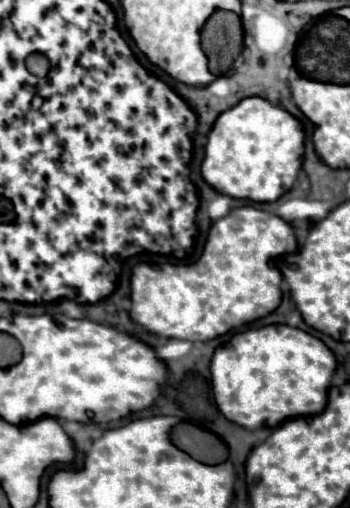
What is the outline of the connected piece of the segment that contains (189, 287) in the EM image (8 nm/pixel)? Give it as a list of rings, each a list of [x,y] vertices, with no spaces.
[[[253,206],[237,208],[211,224],[203,254],[195,264],[133,266],[129,316],[135,324],[163,338],[189,342],[213,340],[267,316],[279,306],[281,272],[275,266],[275,258],[295,250],[297,238],[283,218]]]

